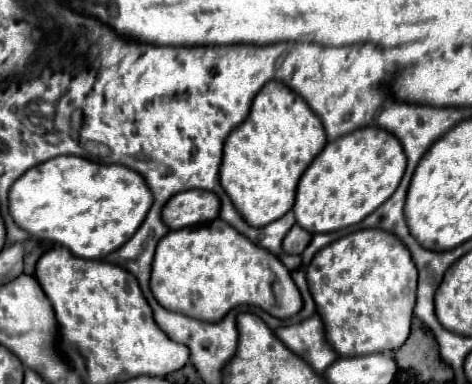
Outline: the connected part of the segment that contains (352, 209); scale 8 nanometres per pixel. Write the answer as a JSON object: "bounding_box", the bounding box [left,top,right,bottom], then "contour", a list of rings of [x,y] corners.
{"bounding_box":[293,126,407,234],"contour":[[[365,126],[329,142],[299,180],[293,206],[297,224],[315,234],[361,222],[397,190],[405,166],[407,156],[401,142],[379,126]]]}

